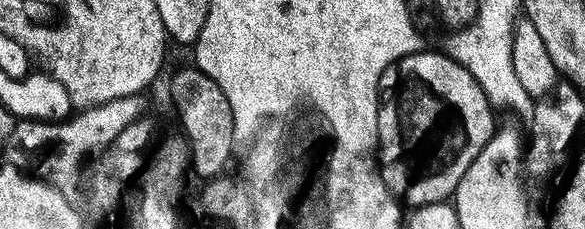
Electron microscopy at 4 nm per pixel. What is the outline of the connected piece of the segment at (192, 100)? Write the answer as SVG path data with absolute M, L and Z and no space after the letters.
M196 71L193 77L180 73L172 81L172 101L184 128L191 162L204 179L215 179L229 172L228 164L236 157L238 148L235 141L234 111L230 111L230 99L222 92L222 87L214 83L206 74Z

